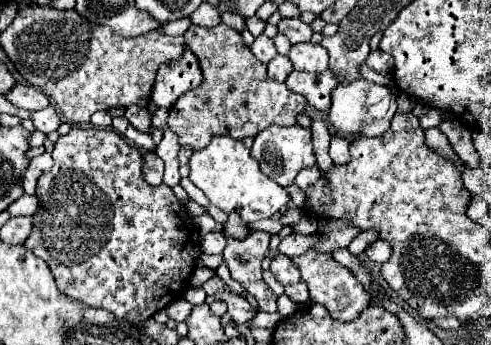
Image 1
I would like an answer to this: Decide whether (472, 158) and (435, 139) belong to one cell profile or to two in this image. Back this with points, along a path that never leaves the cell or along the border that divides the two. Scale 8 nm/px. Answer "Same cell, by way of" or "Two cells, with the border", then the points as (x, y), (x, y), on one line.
Two cells, with the border (439, 127), (439, 130), (447, 136), (451, 146), (453, 146), (453, 150), (463, 160), (464, 164)

